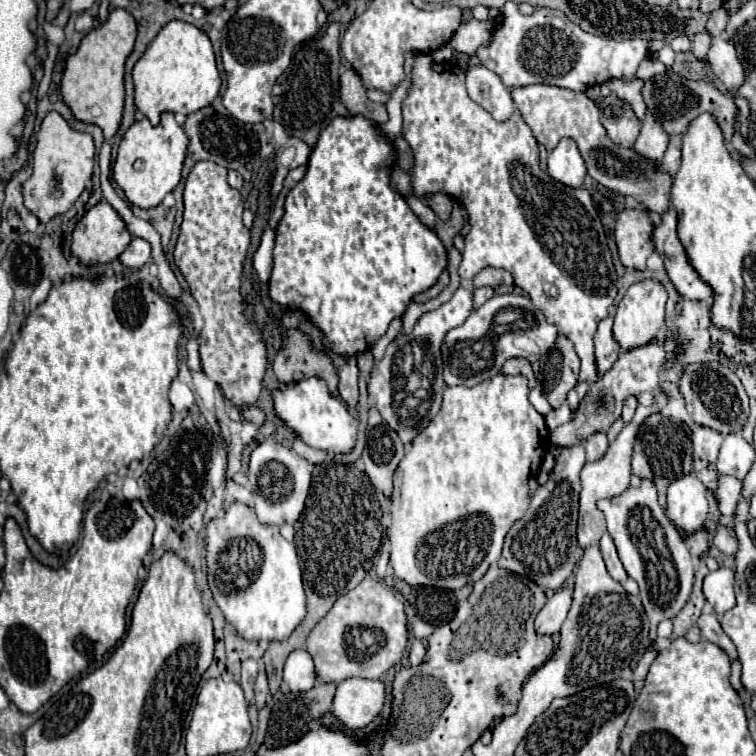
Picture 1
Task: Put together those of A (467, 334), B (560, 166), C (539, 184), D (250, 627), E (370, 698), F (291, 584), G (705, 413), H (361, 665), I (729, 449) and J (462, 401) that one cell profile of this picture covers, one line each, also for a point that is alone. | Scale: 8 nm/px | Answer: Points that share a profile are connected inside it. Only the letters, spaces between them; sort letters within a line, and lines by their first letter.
A
B
C
D F
E
G
H
I
J

